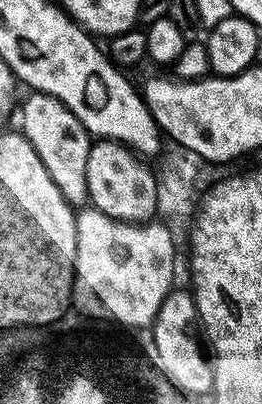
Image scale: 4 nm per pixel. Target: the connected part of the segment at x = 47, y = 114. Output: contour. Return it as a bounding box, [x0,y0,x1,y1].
[20,92,92,208]

